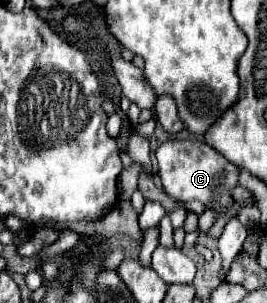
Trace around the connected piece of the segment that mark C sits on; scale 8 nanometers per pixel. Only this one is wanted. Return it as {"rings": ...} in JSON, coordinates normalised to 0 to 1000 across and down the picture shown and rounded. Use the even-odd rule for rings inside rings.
{"rings":[[[640,459],[618,465],[581,512],[596,531],[596,584],[610,597],[610,624],[655,663],[753,663],[775,683],[790,683],[805,663],[813,703],[865,677],[865,624],[888,611],[888,551],[798,485],[768,479],[768,465]]]}

